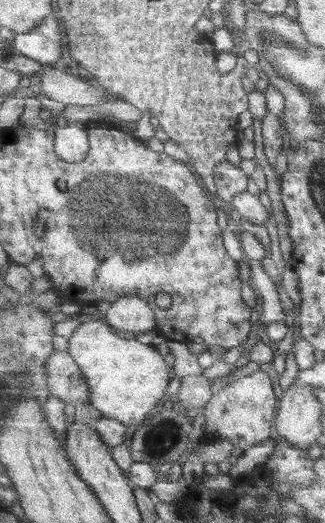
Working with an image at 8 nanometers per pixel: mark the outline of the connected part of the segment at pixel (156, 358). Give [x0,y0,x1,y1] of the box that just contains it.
[68,315,173,427]

